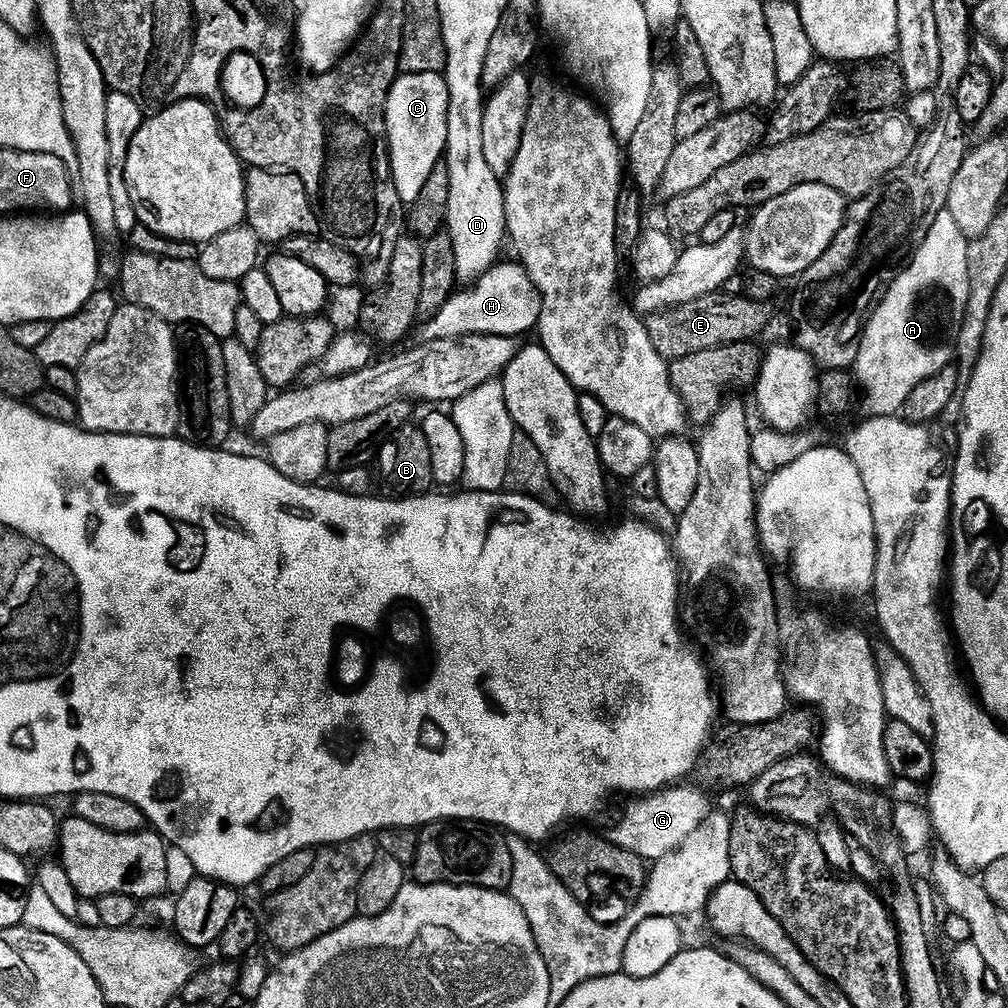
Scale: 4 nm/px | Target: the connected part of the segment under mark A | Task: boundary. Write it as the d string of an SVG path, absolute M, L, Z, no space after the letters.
M947 210L938 214L906 267L891 281L882 299L871 309L860 338L854 376L863 395L864 392L868 395L868 408L872 416L896 416L918 382L926 382L926 378L938 374L947 364L956 360L956 344L960 340L966 302L970 302L969 243L968 237L962 234L962 230L958 230L954 214Z

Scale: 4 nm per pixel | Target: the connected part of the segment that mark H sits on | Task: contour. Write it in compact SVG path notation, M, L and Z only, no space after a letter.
M512 261L506 264L498 262L492 266L486 275L475 281L474 285L464 292L457 291L439 308L424 326L419 327L419 339L423 343L430 341L442 341L449 339L460 339L466 336L494 336L520 338L526 332L532 332L541 316L541 302L533 286L531 278L526 274L518 262Z

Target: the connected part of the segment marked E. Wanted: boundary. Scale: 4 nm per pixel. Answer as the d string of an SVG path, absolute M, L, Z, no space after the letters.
M723 291L714 292L710 296L703 296L694 302L686 302L677 308L667 308L664 312L655 312L653 316L647 317L648 333L650 342L654 342L654 350L666 361L678 358L690 358L690 354L702 354L702 350L714 350L725 348L727 344L743 344L755 341L756 335L764 328L768 320L768 308L762 304L755 304L750 299L740 296L724 296Z

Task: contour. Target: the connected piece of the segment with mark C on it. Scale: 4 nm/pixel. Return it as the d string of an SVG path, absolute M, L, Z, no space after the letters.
M406 72L395 77L392 89L389 91L388 105L385 106L386 156L392 162L392 181L398 190L398 198L406 206L411 206L418 198L426 180L430 178L430 172L434 169L434 164L444 155L446 134L449 132L449 106L448 82L441 73L410 74Z

